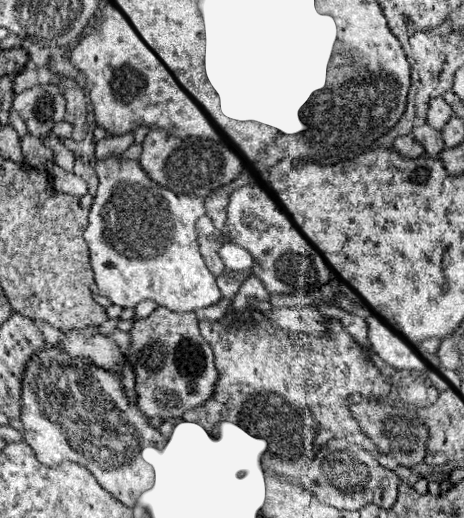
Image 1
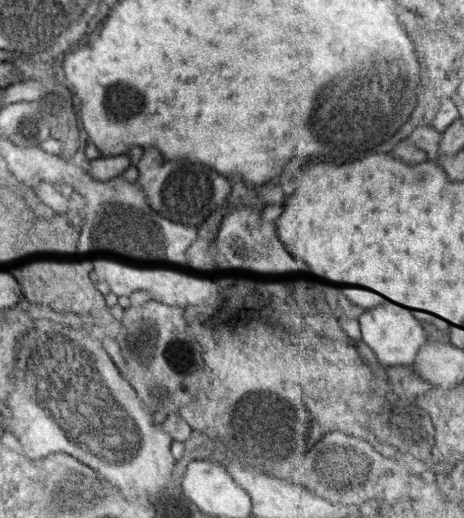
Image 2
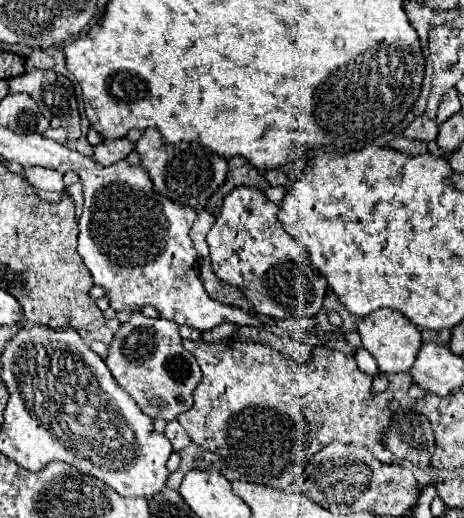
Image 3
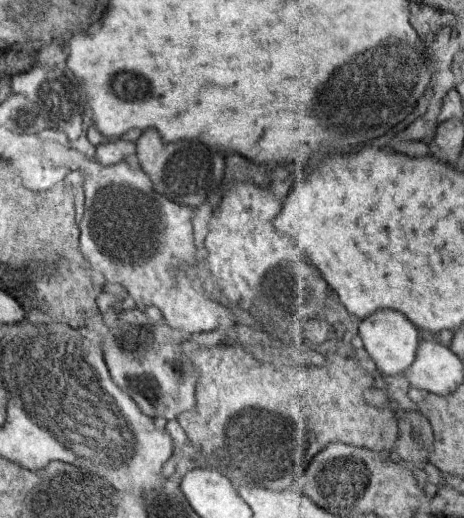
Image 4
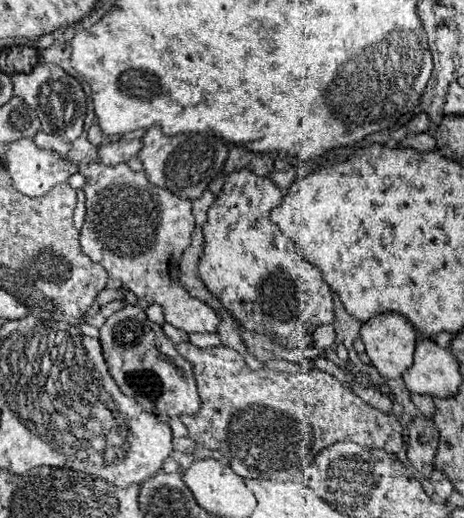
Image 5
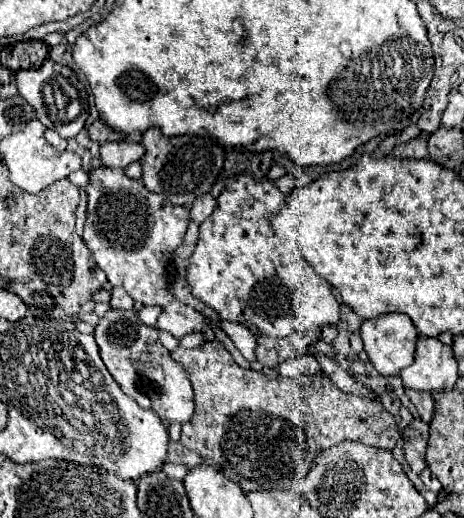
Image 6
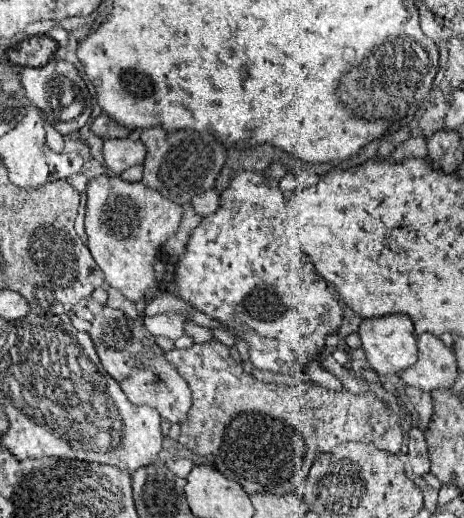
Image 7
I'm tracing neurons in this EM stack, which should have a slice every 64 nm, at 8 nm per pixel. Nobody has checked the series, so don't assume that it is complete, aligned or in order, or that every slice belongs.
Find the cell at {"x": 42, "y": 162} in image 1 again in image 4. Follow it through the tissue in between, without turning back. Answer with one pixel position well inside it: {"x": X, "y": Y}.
{"x": 132, "y": 235}

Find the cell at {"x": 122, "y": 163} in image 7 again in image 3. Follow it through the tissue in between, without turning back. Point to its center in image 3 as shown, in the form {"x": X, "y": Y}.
{"x": 108, "y": 153}

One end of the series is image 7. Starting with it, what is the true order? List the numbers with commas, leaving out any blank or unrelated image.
7, 6, 5, 4, 3, 2, 1

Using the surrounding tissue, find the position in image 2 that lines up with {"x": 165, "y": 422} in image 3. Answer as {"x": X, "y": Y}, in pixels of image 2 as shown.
{"x": 166, "y": 411}

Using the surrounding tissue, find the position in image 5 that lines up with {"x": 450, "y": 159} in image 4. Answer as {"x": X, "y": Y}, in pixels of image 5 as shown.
{"x": 457, "y": 152}

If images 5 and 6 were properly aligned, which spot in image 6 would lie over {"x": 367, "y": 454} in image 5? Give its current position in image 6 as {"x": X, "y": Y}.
{"x": 360, "y": 454}

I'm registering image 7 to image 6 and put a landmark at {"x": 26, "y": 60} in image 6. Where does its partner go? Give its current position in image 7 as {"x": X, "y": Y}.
{"x": 26, "y": 60}

